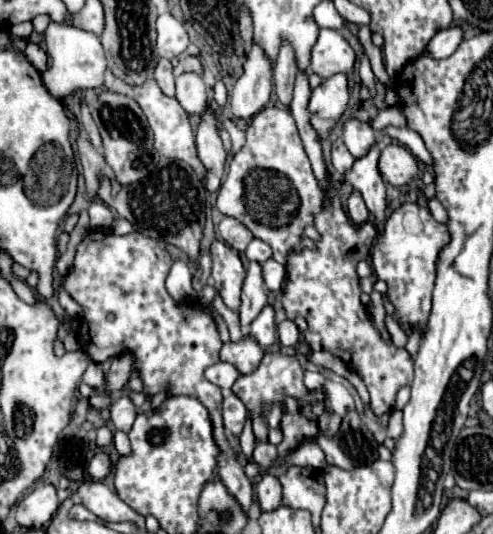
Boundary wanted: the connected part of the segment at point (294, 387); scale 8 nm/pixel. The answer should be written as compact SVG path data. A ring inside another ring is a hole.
M266 352L264 358L260 360L258 368L252 374L244 374L234 382L232 390L246 404L248 416L252 420L252 430L254 430L256 442L266 442L268 440L268 414L270 414L270 408L276 406L276 404L284 404L286 396L292 396L298 402L308 402L312 406L318 404L320 400L324 400L322 390L312 392L304 386L302 374L304 374L304 370L302 370L298 358L284 356L284 354L278 354L278 352Z

